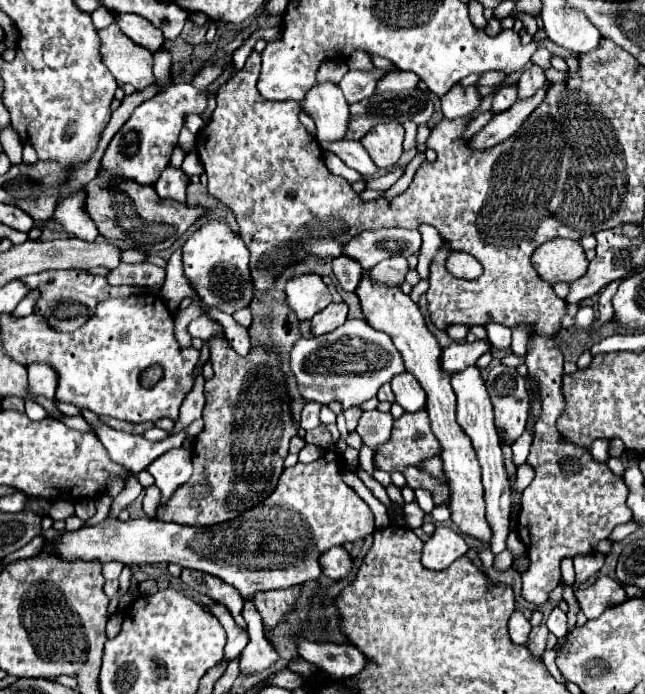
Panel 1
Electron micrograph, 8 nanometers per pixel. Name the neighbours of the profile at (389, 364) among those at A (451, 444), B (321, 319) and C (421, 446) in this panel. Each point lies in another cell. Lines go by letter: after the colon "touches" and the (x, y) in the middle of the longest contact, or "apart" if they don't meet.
A: touches (391, 340)
B: touches (332, 330)
C: apart

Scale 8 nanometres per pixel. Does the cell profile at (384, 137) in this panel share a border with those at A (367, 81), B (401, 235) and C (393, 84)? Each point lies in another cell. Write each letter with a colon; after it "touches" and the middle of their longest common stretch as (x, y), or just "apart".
A: apart
B: apart
C: apart

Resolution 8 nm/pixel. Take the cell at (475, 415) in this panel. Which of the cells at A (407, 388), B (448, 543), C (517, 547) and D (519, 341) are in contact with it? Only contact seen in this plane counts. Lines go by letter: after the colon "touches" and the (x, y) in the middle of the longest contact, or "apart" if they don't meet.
A: apart
B: apart
C: touches (507, 537)
D: apart

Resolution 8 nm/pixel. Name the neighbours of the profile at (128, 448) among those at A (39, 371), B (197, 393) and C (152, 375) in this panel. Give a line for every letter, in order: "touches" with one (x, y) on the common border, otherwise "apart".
A: apart
B: touches (176, 433)
C: apart

